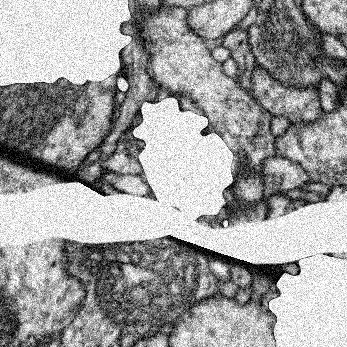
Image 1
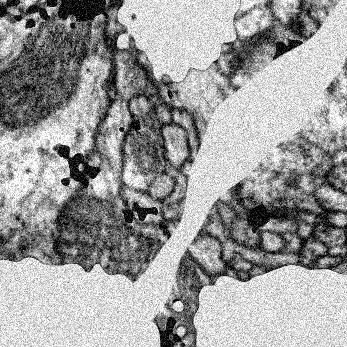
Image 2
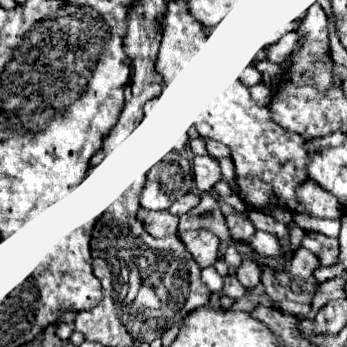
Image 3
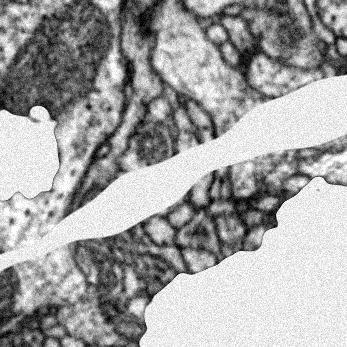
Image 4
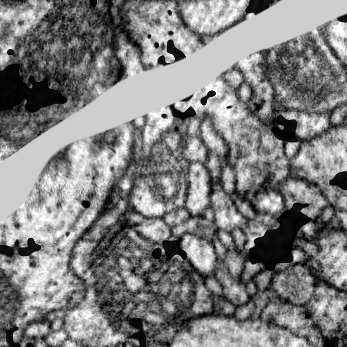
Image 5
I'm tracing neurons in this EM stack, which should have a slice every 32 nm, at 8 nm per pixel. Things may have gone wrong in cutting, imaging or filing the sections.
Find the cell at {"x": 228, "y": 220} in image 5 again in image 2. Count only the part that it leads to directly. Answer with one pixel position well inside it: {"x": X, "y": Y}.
{"x": 244, "y": 233}

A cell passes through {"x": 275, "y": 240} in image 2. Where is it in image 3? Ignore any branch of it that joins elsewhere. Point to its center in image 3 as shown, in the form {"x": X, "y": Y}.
{"x": 263, "y": 243}

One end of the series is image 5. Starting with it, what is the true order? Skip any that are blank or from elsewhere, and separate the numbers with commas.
5, 1, 4, 3, 2

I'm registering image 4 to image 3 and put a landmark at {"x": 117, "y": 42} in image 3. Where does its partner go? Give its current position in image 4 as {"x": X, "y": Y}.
{"x": 116, "y": 40}

